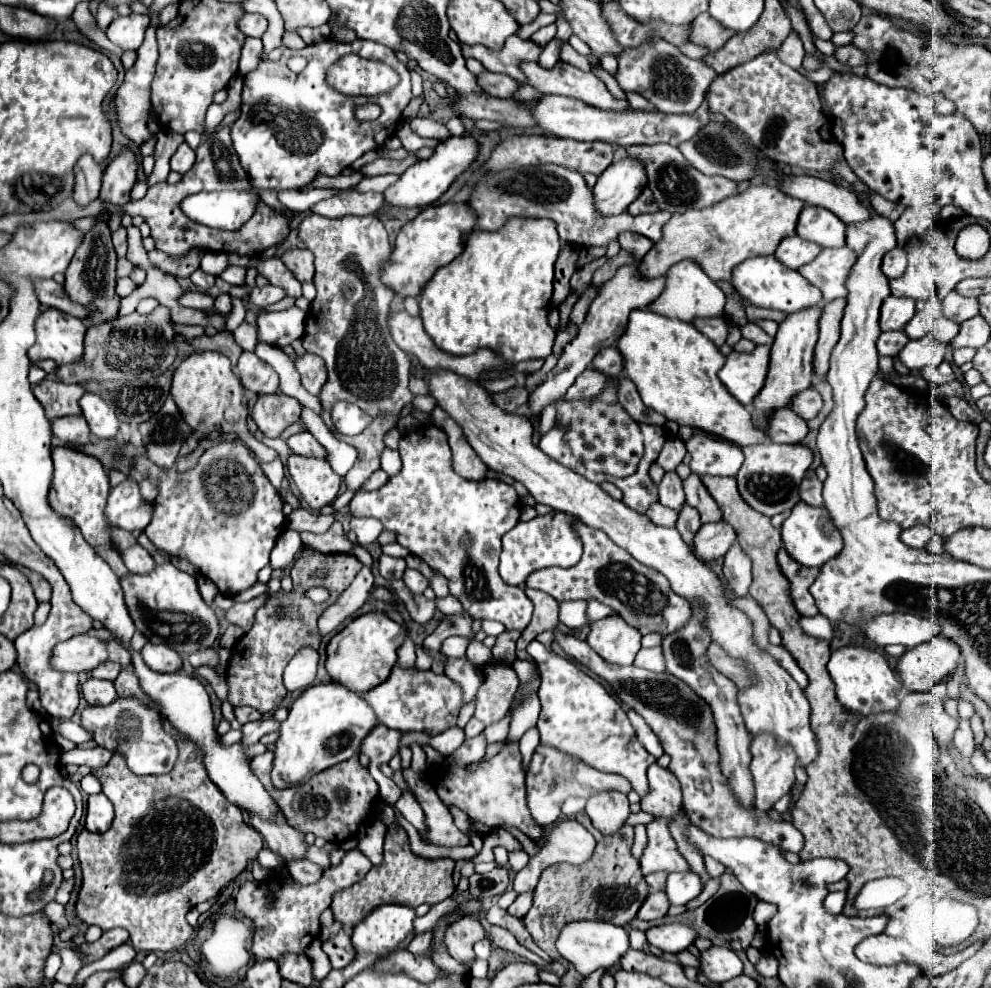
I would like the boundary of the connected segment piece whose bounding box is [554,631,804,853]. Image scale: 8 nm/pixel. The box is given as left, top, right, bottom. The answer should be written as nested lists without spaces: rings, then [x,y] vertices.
[[[554,631],[554,635],[560,647],[566,651],[566,655],[576,659],[578,663],[588,667],[602,679],[606,679],[614,687],[618,699],[626,703],[626,707],[638,711],[646,719],[650,729],[660,737],[664,751],[672,757],[672,763],[668,769],[678,777],[682,785],[684,811],[690,815],[694,825],[698,825],[702,831],[716,835],[716,837],[758,837],[762,841],[780,845],[786,851],[796,851],[796,837],[798,837],[798,853],[802,851],[804,839],[800,831],[794,829],[792,823],[788,821],[776,823],[768,819],[766,815],[754,813],[742,807],[740,803],[736,803],[728,787],[728,781],[722,775],[720,765],[718,765],[720,755],[716,749],[716,725],[714,725],[712,709],[684,681],[680,681],[678,677],[666,671],[652,673],[652,671],[646,671],[634,665],[630,667],[610,665],[602,661],[602,657],[586,641],[568,637],[560,631]]]

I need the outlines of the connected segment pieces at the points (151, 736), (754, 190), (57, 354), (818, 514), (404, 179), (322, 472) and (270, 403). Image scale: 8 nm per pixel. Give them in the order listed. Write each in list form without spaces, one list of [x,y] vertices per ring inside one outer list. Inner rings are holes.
[[[118,697],[118,701],[104,707],[86,707],[82,711],[82,727],[96,735],[96,745],[112,753],[122,753],[126,765],[134,775],[162,775],[170,773],[178,759],[176,739],[164,729],[158,711],[146,707],[136,697]]]
[[[752,185],[744,193],[728,197],[710,209],[690,209],[672,215],[662,229],[662,241],[656,241],[654,247],[642,257],[638,275],[644,279],[662,277],[674,263],[692,259],[702,265],[702,271],[714,283],[730,281],[736,265],[756,255],[772,255],[784,237],[794,235],[802,207],[802,201],[786,197],[786,193],[776,187]]]
[[[46,309],[36,319],[36,343],[28,351],[30,361],[54,359],[58,365],[78,361],[84,351],[86,325],[82,319]]]
[[[798,501],[794,505],[790,517],[786,517],[786,521],[782,523],[780,533],[790,557],[794,557],[798,563],[806,567],[822,567],[830,557],[836,557],[842,551],[842,535],[838,527],[832,523],[828,511],[824,507],[806,505],[804,501]]]
[[[450,137],[450,139],[442,141],[430,159],[410,165],[398,177],[398,181],[392,183],[384,191],[386,203],[394,205],[398,209],[418,209],[418,207],[426,207],[426,205],[434,203],[442,193],[446,193],[446,189],[452,185],[452,181],[476,159],[476,153],[478,153],[478,145],[472,137]]]
[[[290,455],[288,473],[300,491],[300,497],[312,509],[332,503],[342,487],[342,477],[330,467],[328,461],[318,457]]]
[[[262,395],[252,411],[252,419],[266,437],[280,437],[286,427],[300,421],[302,405],[288,395]]]

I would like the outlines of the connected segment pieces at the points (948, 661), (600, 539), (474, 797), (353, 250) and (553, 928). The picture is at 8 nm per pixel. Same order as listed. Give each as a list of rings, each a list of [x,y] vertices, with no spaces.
[[[934,637],[928,643],[922,643],[914,649],[906,649],[906,653],[898,659],[896,663],[896,675],[902,681],[902,691],[904,693],[924,693],[924,691],[932,691],[932,687],[940,681],[946,681],[960,659],[960,649],[958,645],[954,645],[948,639],[942,637]]]
[[[578,521],[574,527],[580,533],[582,543],[584,543],[584,555],[580,563],[570,569],[548,567],[548,569],[534,571],[526,581],[528,587],[540,589],[552,595],[556,601],[596,597],[604,605],[618,611],[618,615],[622,615],[622,619],[630,623],[632,627],[636,627],[642,635],[652,633],[652,631],[662,633],[662,635],[674,633],[674,629],[682,629],[682,625],[690,621],[692,611],[690,611],[688,601],[678,597],[672,591],[670,581],[660,571],[654,571],[638,563],[634,557],[630,557],[628,551],[618,547],[614,541],[610,541],[606,533],[592,529],[584,525],[582,521]]]
[[[536,693],[526,695],[522,705],[511,708],[510,733],[502,751],[490,759],[482,759],[476,763],[476,769],[470,771],[468,765],[456,767],[456,775],[438,777],[434,789],[446,807],[458,807],[470,819],[470,833],[478,837],[486,837],[490,831],[500,827],[514,827],[528,835],[532,841],[540,841],[546,833],[544,827],[538,827],[530,817],[530,809],[526,805],[526,773],[522,769],[522,755],[518,751],[518,741],[528,727],[534,727],[540,713],[540,701]]]
[[[312,213],[300,223],[300,239],[314,253],[314,267],[316,267],[314,283],[316,283],[318,295],[312,301],[310,311],[306,315],[306,329],[300,341],[308,353],[314,353],[326,361],[328,381],[320,395],[322,419],[332,431],[336,431],[334,421],[330,421],[330,405],[334,405],[334,401],[350,401],[372,417],[372,423],[360,435],[346,437],[342,433],[334,433],[340,441],[358,449],[358,459],[344,477],[348,489],[358,489],[376,469],[380,469],[380,455],[386,447],[384,435],[392,427],[396,427],[400,411],[414,401],[414,395],[408,389],[408,379],[412,371],[410,357],[398,345],[394,345],[394,339],[390,337],[390,329],[386,329],[386,317],[390,315],[390,301],[394,293],[380,281],[380,271],[392,247],[388,243],[388,233],[382,221],[374,215],[328,219],[328,217]]]
[[[578,813],[578,823],[582,823],[596,837],[598,843],[594,855],[582,865],[558,863],[544,869],[534,891],[534,905],[524,917],[524,925],[530,931],[532,939],[552,959],[560,957],[556,939],[566,923],[576,919],[604,919],[624,927],[636,917],[648,893],[648,883],[644,881],[644,875],[640,871],[640,861],[632,855],[634,827],[624,825],[618,833],[606,837],[604,833],[598,833],[598,829],[594,829],[586,813]]]

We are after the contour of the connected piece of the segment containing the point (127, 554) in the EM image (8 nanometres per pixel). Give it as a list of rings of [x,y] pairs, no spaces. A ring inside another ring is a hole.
[[[134,545],[126,551],[120,551],[126,567],[130,569],[130,573],[150,573],[150,569],[154,569],[154,559],[150,557],[150,553],[140,547],[140,545]]]

